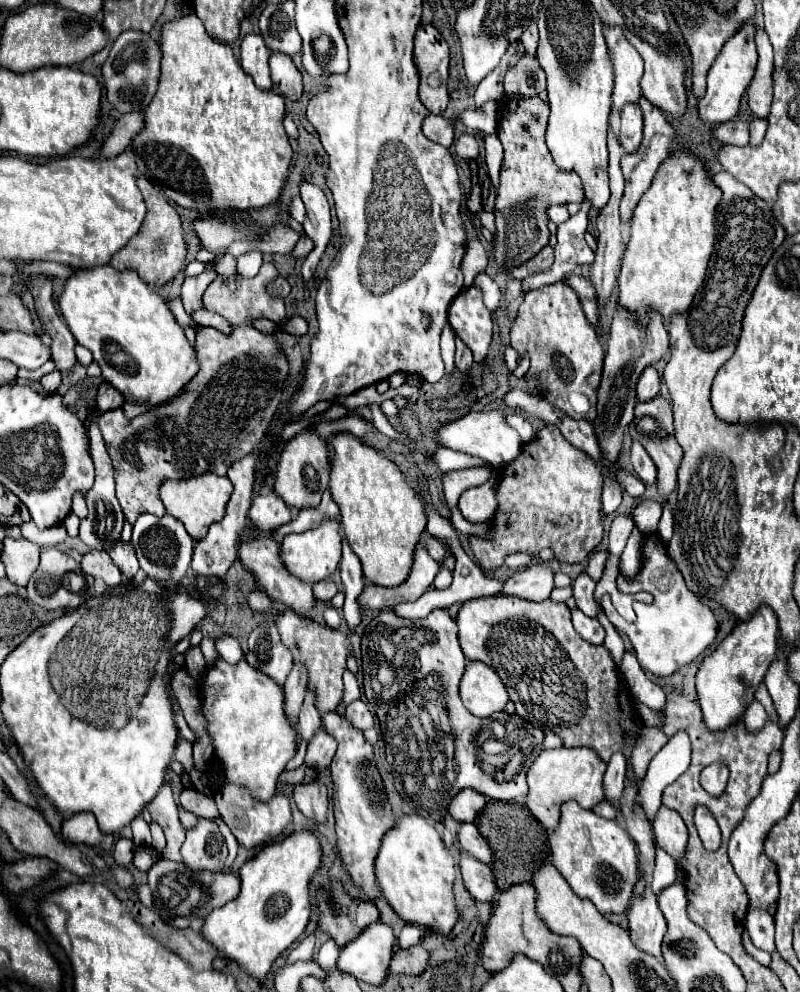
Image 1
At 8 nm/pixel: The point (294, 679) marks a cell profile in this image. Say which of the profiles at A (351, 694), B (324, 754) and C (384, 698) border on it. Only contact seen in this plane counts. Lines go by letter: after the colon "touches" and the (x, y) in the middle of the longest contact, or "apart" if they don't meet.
A: apart
B: apart
C: apart

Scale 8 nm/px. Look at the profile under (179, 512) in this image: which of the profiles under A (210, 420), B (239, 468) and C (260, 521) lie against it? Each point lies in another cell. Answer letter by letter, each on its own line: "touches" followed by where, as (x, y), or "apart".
A: touches (180, 479)
B: touches (225, 508)
C: apart

